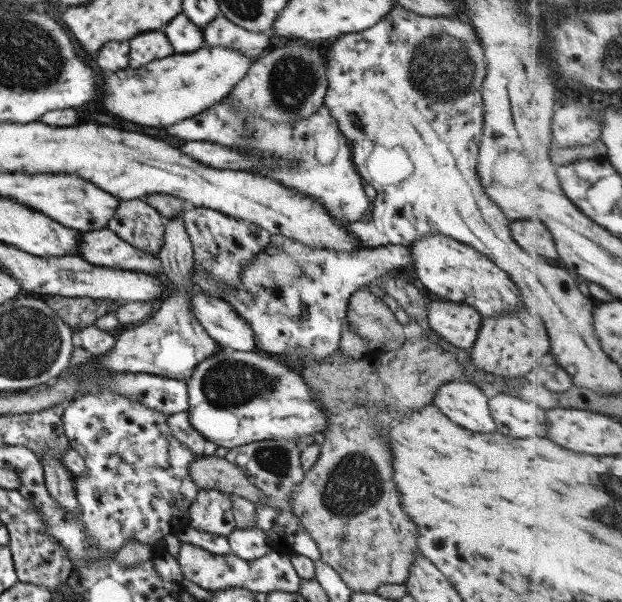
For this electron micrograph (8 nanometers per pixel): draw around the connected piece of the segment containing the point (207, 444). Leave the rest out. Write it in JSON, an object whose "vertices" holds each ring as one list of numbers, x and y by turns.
{"vertices":[[187,412,168,415,166,426,169,427,171,435,196,456,212,456,218,447,218,445,202,437,200,433,190,426]]}

